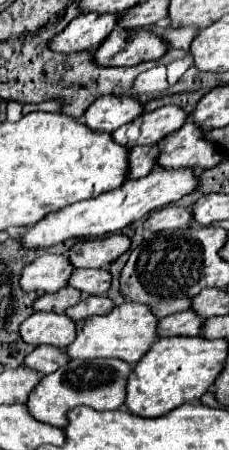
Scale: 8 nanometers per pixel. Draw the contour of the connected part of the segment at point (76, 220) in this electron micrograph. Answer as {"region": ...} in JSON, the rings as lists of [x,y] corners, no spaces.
{"region":[[[153,169],[147,177],[141,177],[137,181],[125,181],[121,187],[101,193],[99,197],[73,203],[67,209],[61,209],[59,213],[47,215],[43,221],[33,225],[33,229],[29,229],[19,241],[23,243],[23,247],[51,247],[71,237],[101,237],[145,217],[149,211],[179,201],[197,187],[199,173],[195,169]]]}

